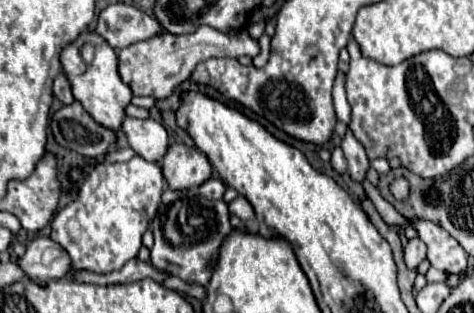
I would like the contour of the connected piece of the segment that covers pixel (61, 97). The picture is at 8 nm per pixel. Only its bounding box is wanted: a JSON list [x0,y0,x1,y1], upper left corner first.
[54,73,74,105]

